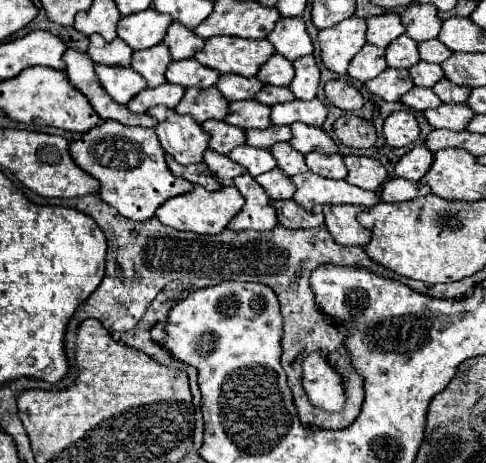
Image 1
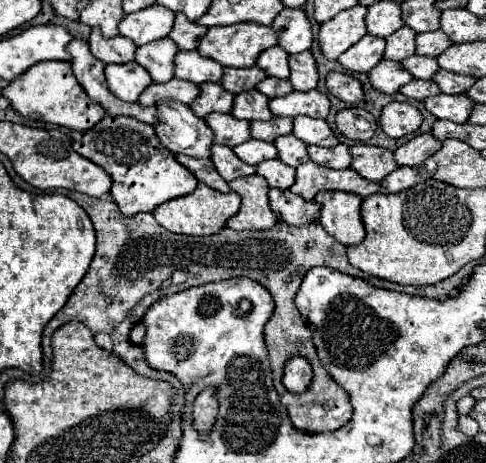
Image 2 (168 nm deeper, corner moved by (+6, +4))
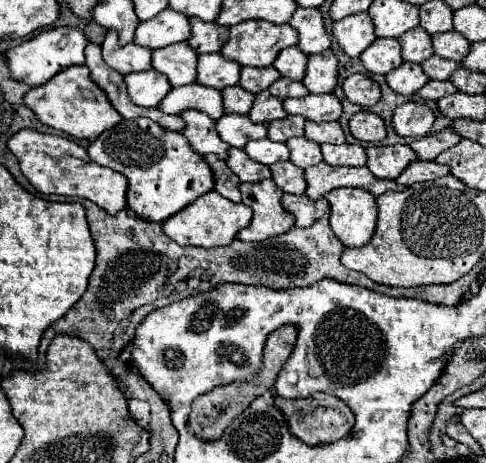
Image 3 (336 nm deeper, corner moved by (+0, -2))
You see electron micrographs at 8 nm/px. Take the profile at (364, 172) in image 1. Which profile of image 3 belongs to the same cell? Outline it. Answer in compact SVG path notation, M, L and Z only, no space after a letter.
M387 145L367 147L367 167L379 179L397 179L405 167L415 161L415 151L409 145Z

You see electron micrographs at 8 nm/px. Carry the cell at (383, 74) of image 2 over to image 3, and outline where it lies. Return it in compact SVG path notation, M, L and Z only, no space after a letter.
M403 63L387 73L389 87L399 95L415 95L427 81L429 77L423 73L421 65L415 63Z

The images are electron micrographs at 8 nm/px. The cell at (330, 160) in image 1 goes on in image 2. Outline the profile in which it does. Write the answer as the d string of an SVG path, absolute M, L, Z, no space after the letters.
M339 143L333 149L325 149L325 147L317 147L317 145L309 145L307 147L309 159L315 161L317 165L325 165L329 169L347 169L351 163L351 155L349 155L349 147Z

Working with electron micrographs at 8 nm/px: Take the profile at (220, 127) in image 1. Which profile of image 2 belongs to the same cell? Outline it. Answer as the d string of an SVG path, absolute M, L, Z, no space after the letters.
M209 113L205 117L205 121L213 129L215 143L219 143L219 145L235 147L251 137L249 135L249 121L241 121L231 115L225 115L225 113Z

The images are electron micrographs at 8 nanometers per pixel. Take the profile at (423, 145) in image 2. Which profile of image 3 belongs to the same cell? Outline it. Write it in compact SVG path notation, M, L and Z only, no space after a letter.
M447 127L439 133L433 133L433 135L425 135L417 141L411 143L411 147L415 149L417 153L417 159L425 159L425 161L433 161L439 153L451 149L453 145L457 145L461 141L461 135L455 133L453 127Z

